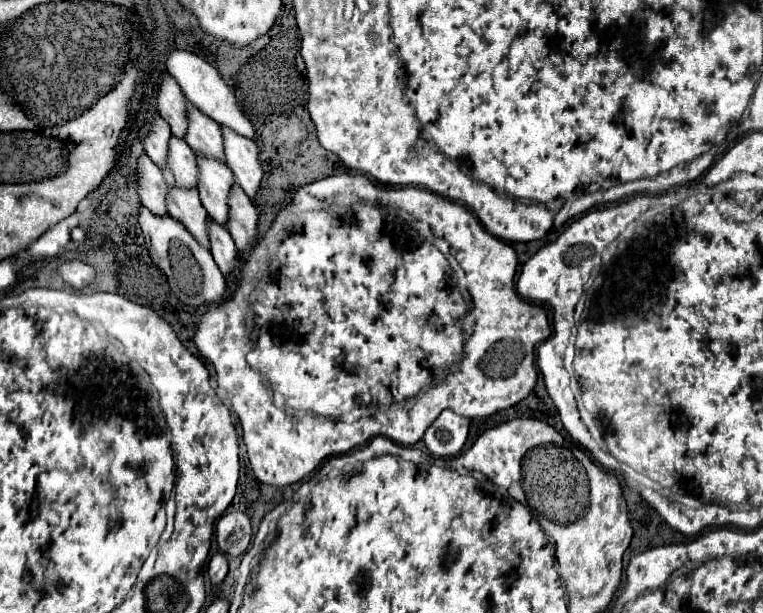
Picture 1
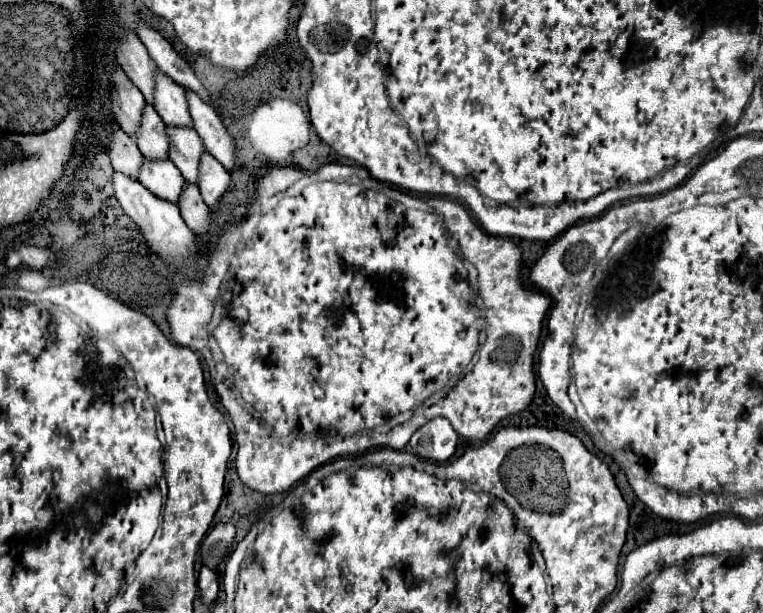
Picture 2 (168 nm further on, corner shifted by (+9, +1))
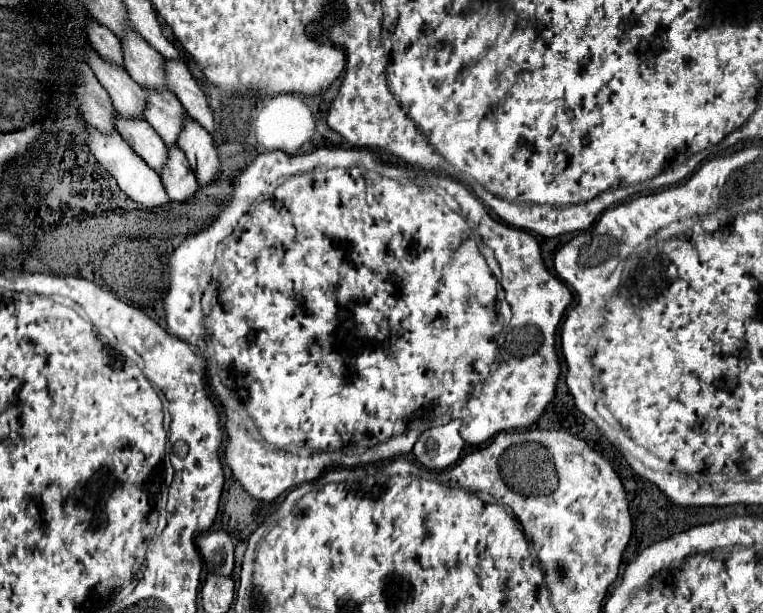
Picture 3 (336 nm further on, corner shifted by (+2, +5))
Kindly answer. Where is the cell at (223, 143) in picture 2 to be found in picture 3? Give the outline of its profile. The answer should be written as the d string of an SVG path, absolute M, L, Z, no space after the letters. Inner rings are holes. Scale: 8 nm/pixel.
M167 61L167 85L179 97L181 105L187 109L189 117L203 125L211 135L215 131L215 119L211 107L207 103L205 93L201 91L199 83L189 73L187 65L181 61Z

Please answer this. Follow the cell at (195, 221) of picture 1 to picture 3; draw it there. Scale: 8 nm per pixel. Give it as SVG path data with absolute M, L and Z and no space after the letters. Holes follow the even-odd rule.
M119 117L117 121L117 129L119 135L129 143L129 147L153 169L159 173L159 169L163 169L163 165L167 163L167 145L163 143L163 139L159 137L159 133L155 133L155 129L151 129L151 125L147 121L127 121L123 117Z

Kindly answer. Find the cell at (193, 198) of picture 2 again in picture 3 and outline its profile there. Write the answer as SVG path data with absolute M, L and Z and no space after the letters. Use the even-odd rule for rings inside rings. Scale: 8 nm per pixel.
M169 147L169 161L161 171L161 181L171 201L187 201L199 191L195 173L191 173L191 165L185 153L177 147Z

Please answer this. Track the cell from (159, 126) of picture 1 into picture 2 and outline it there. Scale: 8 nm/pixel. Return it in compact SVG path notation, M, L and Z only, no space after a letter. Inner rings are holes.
M122 69L112 71L110 81L114 85L114 89L110 91L110 103L112 103L114 117L118 125L132 137L140 123L142 107L146 103L144 95L140 93L140 89L136 89L136 85L126 77Z

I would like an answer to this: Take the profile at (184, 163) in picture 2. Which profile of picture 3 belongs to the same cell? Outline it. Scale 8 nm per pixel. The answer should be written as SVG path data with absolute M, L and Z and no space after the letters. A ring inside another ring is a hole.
M167 89L163 91L147 91L147 123L163 137L167 145L177 145L179 133L183 131L183 125L187 121L187 111L179 103L179 99L169 93Z

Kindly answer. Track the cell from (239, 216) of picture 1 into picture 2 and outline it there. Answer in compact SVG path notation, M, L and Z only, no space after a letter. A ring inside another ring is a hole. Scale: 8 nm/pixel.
M204 151L200 157L200 175L198 175L198 189L208 207L214 207L216 199L224 195L230 185L228 171L208 153Z

